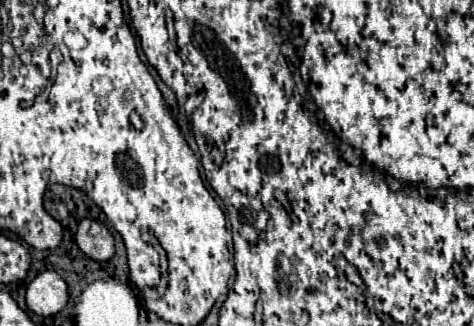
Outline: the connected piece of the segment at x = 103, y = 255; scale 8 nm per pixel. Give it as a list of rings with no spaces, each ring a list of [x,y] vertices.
[[[83,219],[79,223],[79,231],[77,231],[77,245],[79,249],[89,255],[91,259],[95,261],[109,261],[115,253],[115,247],[113,247],[113,235],[109,233],[107,227],[103,227],[103,231],[99,235],[91,235],[89,233],[89,227],[91,227],[91,219]]]

